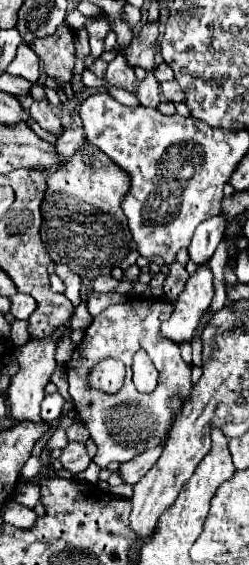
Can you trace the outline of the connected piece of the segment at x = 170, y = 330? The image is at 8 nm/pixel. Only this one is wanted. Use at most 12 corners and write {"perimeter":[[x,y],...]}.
{"perimeter":[[202,265],[188,279],[162,323],[174,343],[192,341],[214,297],[212,271]]}

